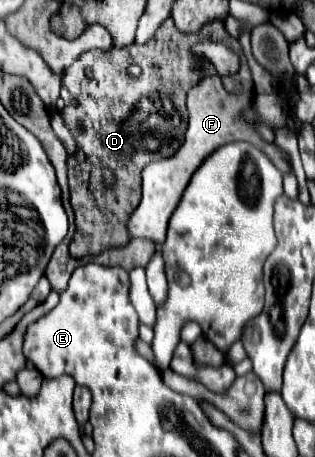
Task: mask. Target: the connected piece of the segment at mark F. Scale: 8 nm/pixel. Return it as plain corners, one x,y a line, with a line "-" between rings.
204,76
188,92
190,118
188,118
188,130
186,130
184,144
180,146
180,150
174,156
158,160
158,162
150,162
144,168
144,172
142,172
142,182
144,182
142,184
142,202
128,222
128,232
132,234
132,238
148,238
152,242
164,242
168,220
170,220
172,212
176,210
176,206
182,198
182,192
188,186
192,174
198,170
198,166
204,162
204,158
208,154
212,154
216,148
224,146
226,142
246,140
246,142
254,144
258,150
262,150
282,174
292,172
290,156
280,146
264,142
258,136
258,132
254,134
254,128
244,120
244,112
248,110
252,96
254,96
254,90
242,92
242,94
226,92
218,76

